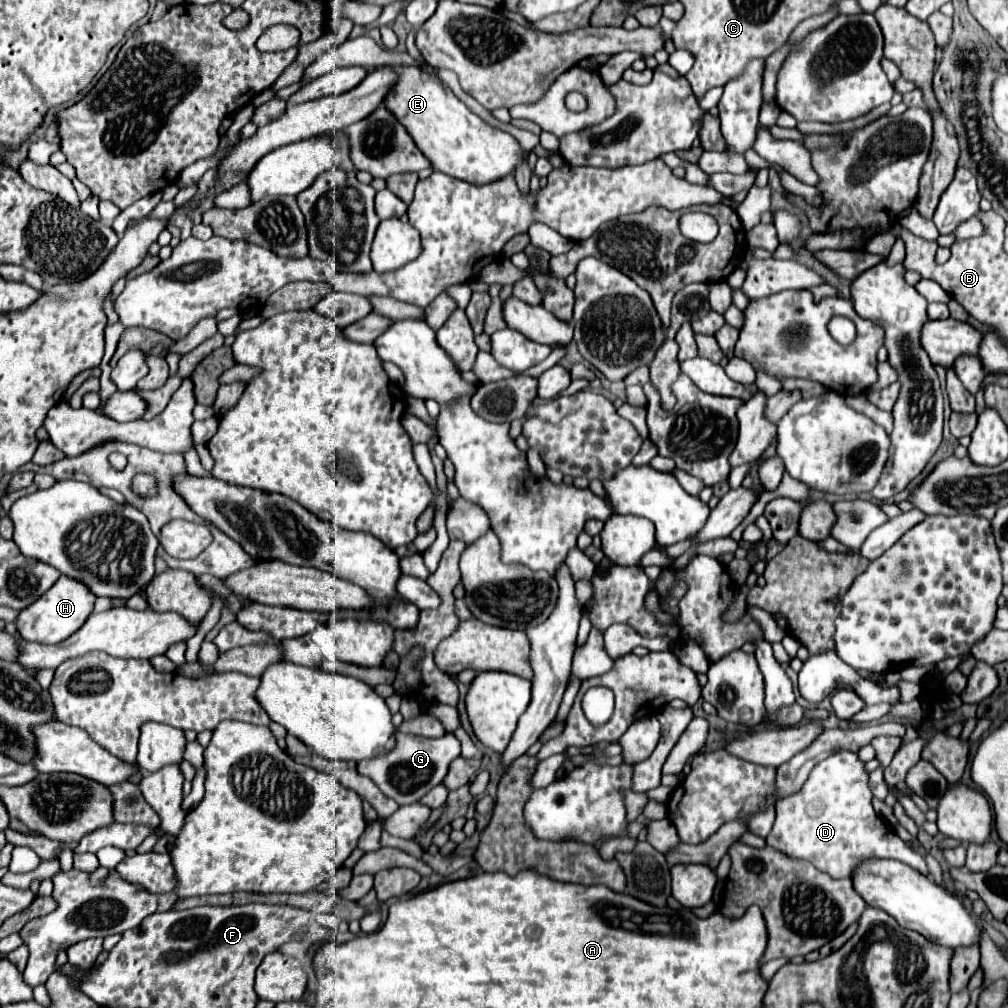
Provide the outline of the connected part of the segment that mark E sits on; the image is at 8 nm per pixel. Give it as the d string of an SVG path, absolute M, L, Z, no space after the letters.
M388 64L388 68L396 72L398 78L388 90L384 106L410 132L414 144L430 160L434 170L470 184L488 184L506 176L508 172L514 172L516 164L522 160L522 148L514 136L488 126L482 118L470 112L466 104L460 102L454 92L434 74L406 64Z

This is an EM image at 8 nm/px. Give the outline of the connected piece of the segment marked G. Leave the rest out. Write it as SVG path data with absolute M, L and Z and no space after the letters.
M398 732L398 744L394 744L394 748L386 752L386 756L378 756L376 760L362 760L362 764L358 764L358 772L372 778L384 796L390 796L400 806L406 806L418 802L426 792L430 792L436 784L440 784L448 772L450 762L458 756L460 756L460 742L450 732L442 738L406 736Z

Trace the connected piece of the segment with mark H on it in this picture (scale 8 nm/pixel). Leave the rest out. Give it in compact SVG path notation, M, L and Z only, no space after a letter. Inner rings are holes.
M60 576L58 584L46 592L46 596L40 596L30 608L22 610L16 618L16 630L22 640L26 642L40 642L40 644L58 644L72 636L92 614L96 596L78 580L70 580L68 576Z

